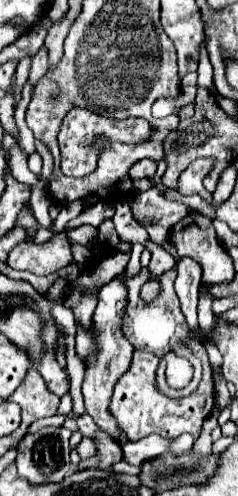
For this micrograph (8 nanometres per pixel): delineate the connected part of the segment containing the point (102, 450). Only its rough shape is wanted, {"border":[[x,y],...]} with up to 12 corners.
{"border":[[105,431],[95,437],[97,455],[77,469],[111,467],[123,459],[121,445]]}

